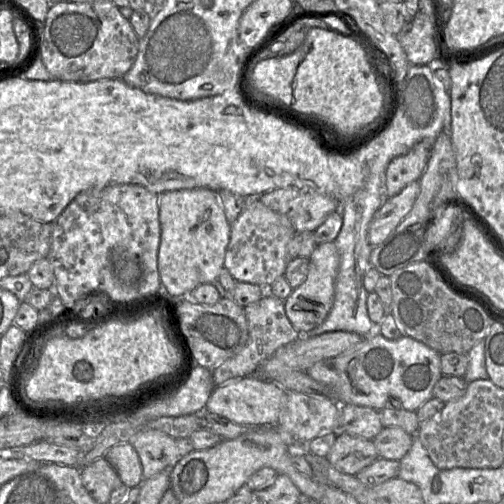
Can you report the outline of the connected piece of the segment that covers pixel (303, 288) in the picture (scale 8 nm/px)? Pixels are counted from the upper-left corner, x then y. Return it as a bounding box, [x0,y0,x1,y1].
[284,242,340,333]

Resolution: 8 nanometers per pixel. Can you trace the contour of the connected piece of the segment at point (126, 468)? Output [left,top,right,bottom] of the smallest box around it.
[104,443,143,488]

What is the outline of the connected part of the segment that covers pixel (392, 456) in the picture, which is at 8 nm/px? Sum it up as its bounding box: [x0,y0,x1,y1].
[373,427,414,461]

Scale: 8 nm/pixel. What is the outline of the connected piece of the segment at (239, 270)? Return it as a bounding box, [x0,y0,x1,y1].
[224,198,296,289]

